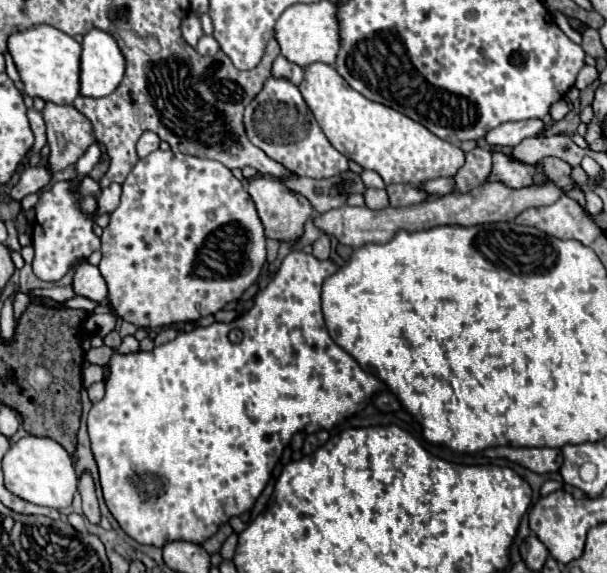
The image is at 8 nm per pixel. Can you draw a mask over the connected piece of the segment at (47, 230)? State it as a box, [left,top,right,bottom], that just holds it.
[33,177,99,281]

